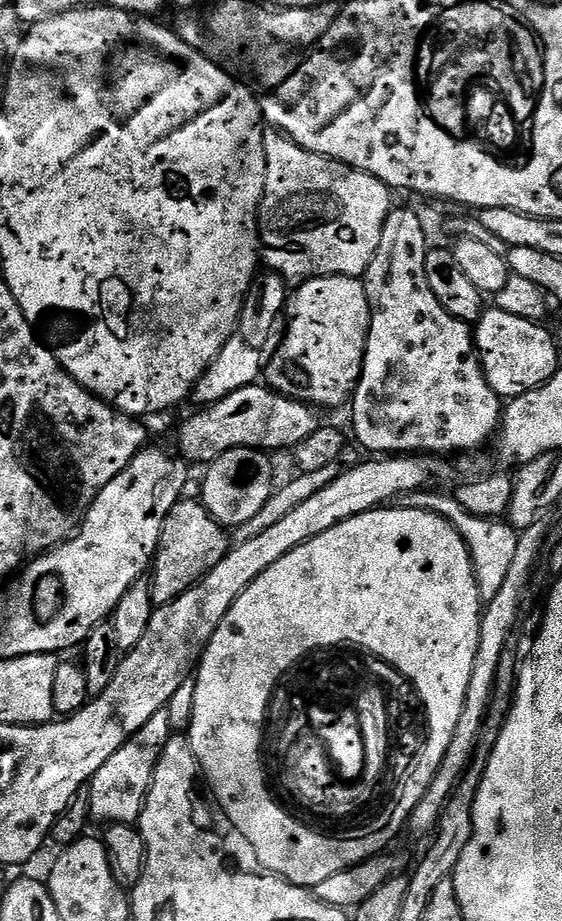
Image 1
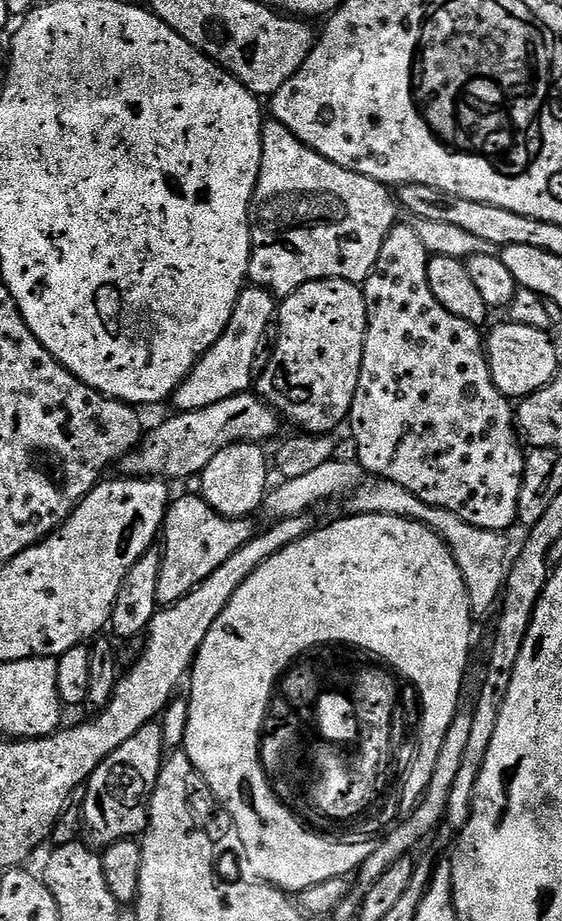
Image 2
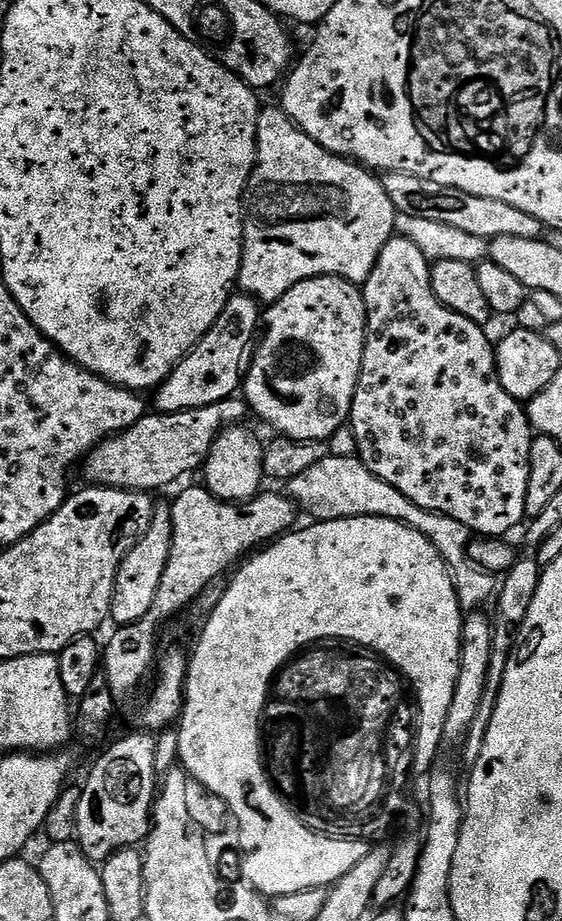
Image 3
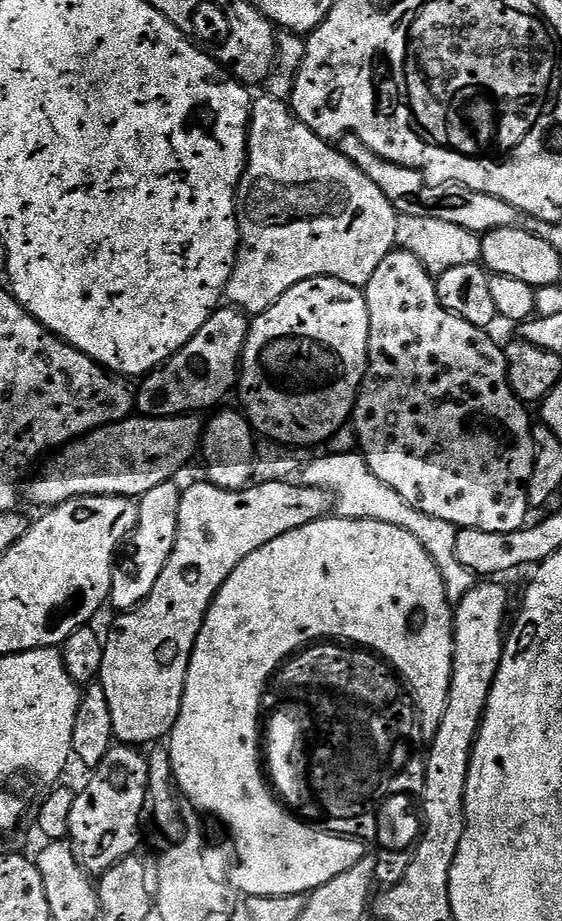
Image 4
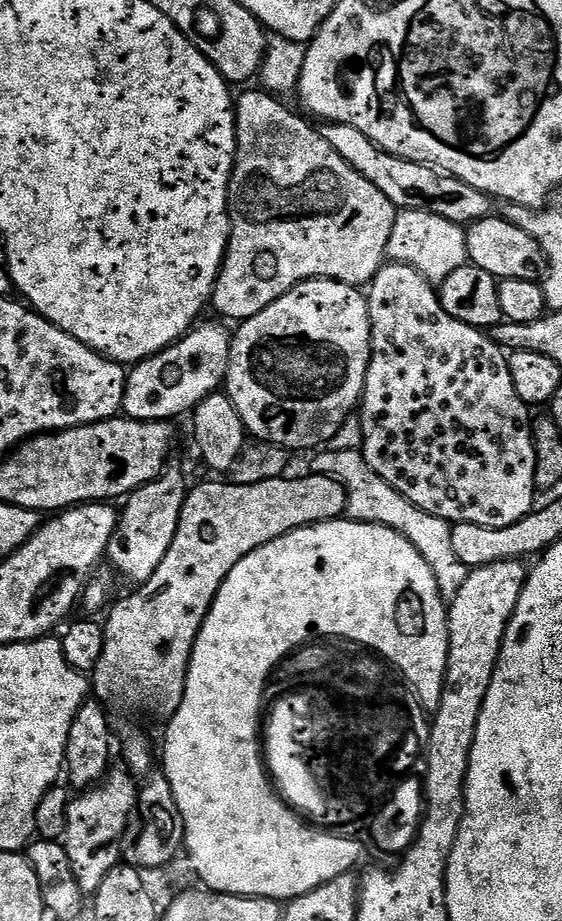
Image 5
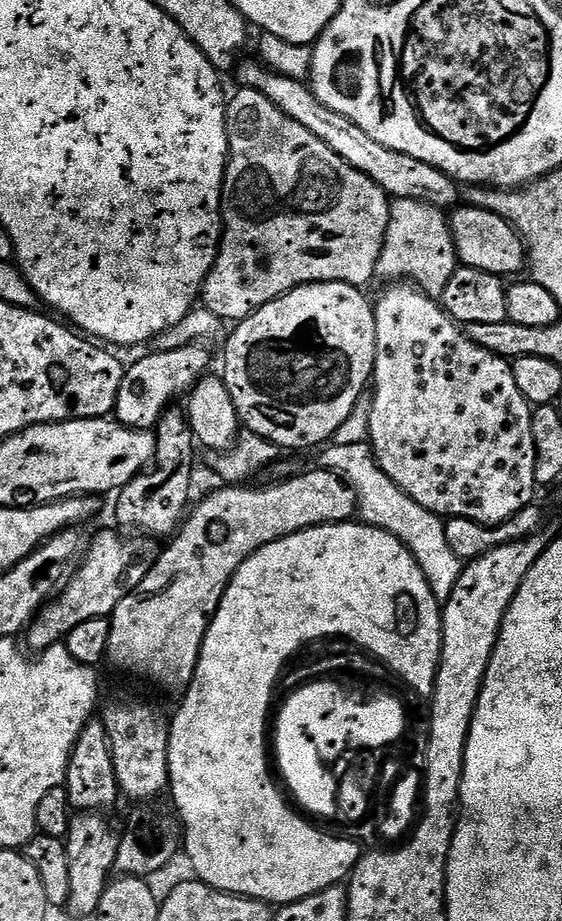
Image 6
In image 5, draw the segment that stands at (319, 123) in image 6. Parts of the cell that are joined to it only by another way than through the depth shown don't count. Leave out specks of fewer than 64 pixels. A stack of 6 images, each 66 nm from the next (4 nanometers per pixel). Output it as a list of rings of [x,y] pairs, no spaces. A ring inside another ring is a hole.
[[[328,122],[323,127],[319,129],[320,136],[326,138],[326,142],[330,142],[330,146],[334,146],[334,150],[341,158],[351,168],[358,170],[358,174],[362,174],[362,178],[366,178],[366,182],[378,186],[378,190],[382,190],[382,194],[386,194],[386,198],[390,198],[390,202],[397,210],[406,208],[426,210],[430,214],[450,218],[450,222],[465,226],[473,224],[475,220],[493,215],[494,200],[487,192],[474,190],[474,186],[466,186],[466,182],[453,176],[438,175],[437,169],[429,165],[390,154],[379,148],[366,134],[362,134],[362,130],[349,124]]]

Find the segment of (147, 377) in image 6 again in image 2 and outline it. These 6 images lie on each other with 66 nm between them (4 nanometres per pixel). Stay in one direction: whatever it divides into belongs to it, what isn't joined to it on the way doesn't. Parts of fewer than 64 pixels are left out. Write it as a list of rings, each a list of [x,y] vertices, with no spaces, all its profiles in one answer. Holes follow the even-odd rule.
[[[245,287],[243,294],[241,294],[234,306],[234,314],[230,314],[230,322],[226,326],[226,330],[222,330],[222,338],[218,338],[218,342],[214,342],[214,346],[210,346],[210,350],[206,350],[204,357],[192,367],[190,374],[172,393],[170,400],[171,403],[176,403],[176,406],[174,406],[175,411],[193,412],[194,410],[206,410],[206,406],[214,406],[214,402],[226,402],[226,398],[234,398],[238,394],[249,391],[253,387],[254,373],[258,368],[256,355],[260,352],[260,343],[263,342],[264,335],[268,332],[268,327],[271,324],[273,327],[277,316],[277,297],[264,288]]]

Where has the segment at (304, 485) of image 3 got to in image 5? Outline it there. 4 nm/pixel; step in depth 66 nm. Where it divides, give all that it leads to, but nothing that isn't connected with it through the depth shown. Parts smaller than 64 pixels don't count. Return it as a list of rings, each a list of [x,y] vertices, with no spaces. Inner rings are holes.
[[[321,451],[312,460],[311,471],[317,476],[332,476],[344,485],[348,493],[347,519],[361,520],[364,524],[381,524],[393,528],[402,538],[406,538],[426,558],[426,566],[434,570],[434,582],[438,582],[440,596],[445,602],[451,602],[462,590],[470,569],[454,554],[454,538],[452,537],[452,523],[438,518],[434,514],[426,514],[414,502],[407,500],[394,486],[390,486],[381,476],[374,474],[374,470],[366,462],[363,451],[359,452],[329,452]]]

